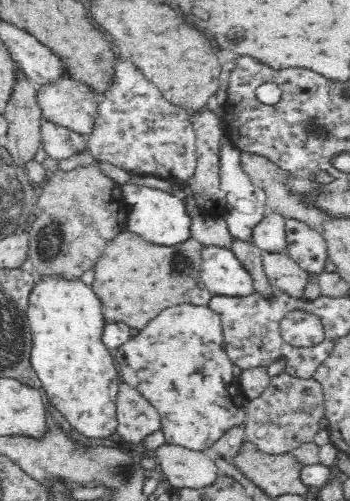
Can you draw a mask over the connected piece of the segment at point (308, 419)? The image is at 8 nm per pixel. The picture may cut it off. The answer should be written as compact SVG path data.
M286 370L270 378L270 382L257 398L247 400L247 440L270 455L294 453L303 443L311 442L321 430L319 420L324 417L322 384L314 377L305 379L291 376Z

